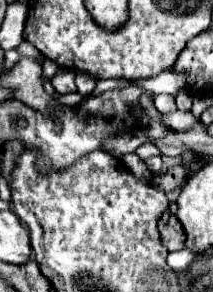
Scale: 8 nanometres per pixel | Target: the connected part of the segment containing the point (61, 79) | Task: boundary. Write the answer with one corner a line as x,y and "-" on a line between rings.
58,68
56,76
52,78
52,86
54,88
66,88
66,92
76,92
74,72
72,70
64,70
64,68

